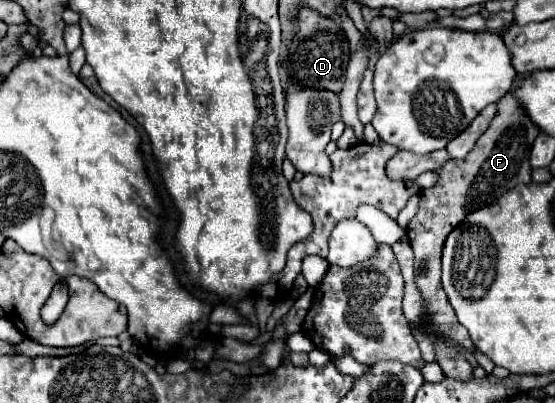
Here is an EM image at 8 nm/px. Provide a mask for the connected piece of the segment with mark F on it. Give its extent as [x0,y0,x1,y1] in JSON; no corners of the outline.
[407,89,539,363]

